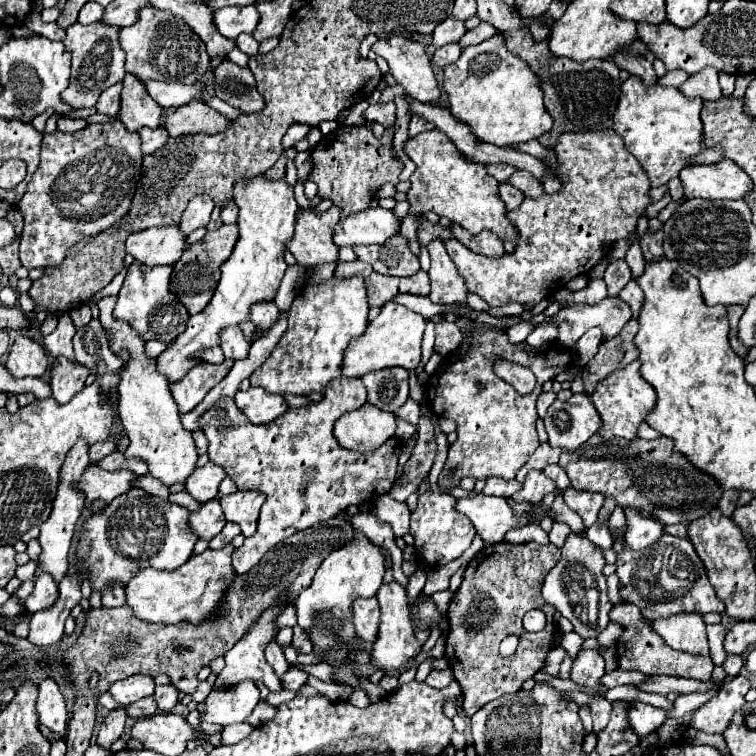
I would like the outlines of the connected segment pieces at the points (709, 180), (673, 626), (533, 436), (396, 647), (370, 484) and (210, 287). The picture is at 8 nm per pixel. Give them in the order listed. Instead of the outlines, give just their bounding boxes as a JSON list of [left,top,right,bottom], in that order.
[[679,159,753,201],[649,613,709,655],[427,331,571,491],[371,581,421,671],[201,377,401,573],[169,225,239,315]]

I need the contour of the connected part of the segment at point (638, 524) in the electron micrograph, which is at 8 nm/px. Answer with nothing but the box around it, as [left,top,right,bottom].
[625,509,663,551]

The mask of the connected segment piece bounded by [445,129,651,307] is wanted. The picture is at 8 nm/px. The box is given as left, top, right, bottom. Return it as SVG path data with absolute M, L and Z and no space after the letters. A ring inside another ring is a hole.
M609 129L603 133L583 133L583 135L563 133L559 143L555 145L555 153L561 161L561 165L557 167L557 175L563 181L563 189L557 195L543 195L541 199L525 197L517 209L507 213L511 223L517 225L517 231L521 235L521 241L511 255L491 259L469 251L457 239L445 241L447 253L457 265L459 275L465 279L467 291L483 297L493 307L509 305L513 301L519 301L523 305L537 305L539 301L555 293L559 287L567 285L573 277L585 275L591 267L597 265L601 257L607 255L611 243L635 231L637 217L643 215L647 205L651 203L649 201L651 185L647 181L647 175L637 163L637 159L625 149L623 139L615 131Z

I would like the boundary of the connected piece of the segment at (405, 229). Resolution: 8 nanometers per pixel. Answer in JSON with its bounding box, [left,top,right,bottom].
[400,215,420,240]

